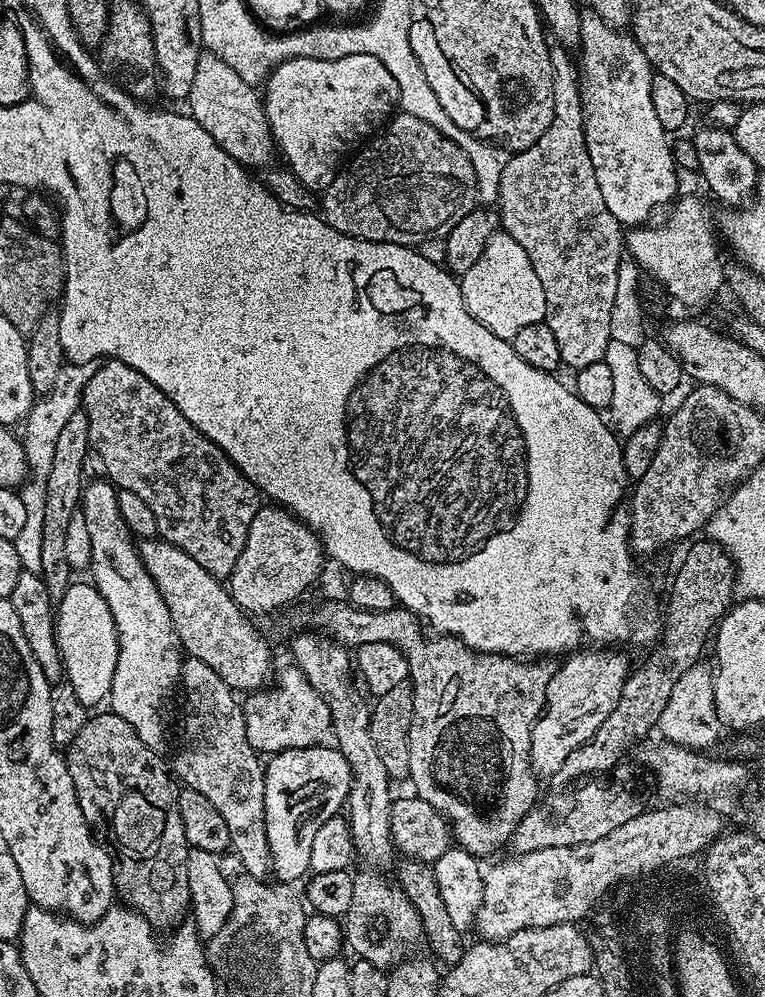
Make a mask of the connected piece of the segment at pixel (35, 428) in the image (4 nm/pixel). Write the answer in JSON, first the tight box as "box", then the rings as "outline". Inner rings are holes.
{"box":[22,357,105,476],"outline":[[[105,357],[92,358],[90,362],[82,364],[65,363],[57,375],[51,390],[42,399],[33,403],[32,410],[24,421],[24,436],[22,432],[22,443],[24,453],[27,456],[29,473],[40,472],[40,476],[47,476],[56,449],[57,439],[72,414],[81,407],[83,391],[89,384],[90,378],[102,368]]]}

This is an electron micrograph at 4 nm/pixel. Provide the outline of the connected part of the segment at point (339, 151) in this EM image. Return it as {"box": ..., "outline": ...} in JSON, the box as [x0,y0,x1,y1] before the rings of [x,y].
{"box":[262,54,400,190],"outline":[[[350,54],[338,61],[314,58],[287,60],[277,64],[268,73],[266,87],[268,89],[262,92],[264,113],[268,116],[268,125],[279,155],[282,160],[284,156],[286,168],[311,190],[329,188],[345,161],[365,141],[377,135],[381,125],[397,111],[400,102],[400,91],[398,82],[394,82],[394,74],[390,74],[390,70],[386,70],[386,66],[382,66],[382,62],[370,54]]]}

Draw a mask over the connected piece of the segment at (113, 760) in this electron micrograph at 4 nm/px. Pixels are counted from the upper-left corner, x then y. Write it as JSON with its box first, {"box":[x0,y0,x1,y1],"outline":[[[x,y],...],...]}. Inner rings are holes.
{"box":[66,710,192,930],"outline":[[[111,710],[100,712],[97,716],[89,715],[78,736],[66,748],[68,773],[80,799],[82,814],[96,841],[107,850],[108,857],[112,859],[112,881],[116,884],[119,899],[121,896],[124,899],[121,901],[127,907],[146,918],[153,929],[176,930],[185,923],[192,903],[188,885],[190,849],[182,830],[182,814],[178,810],[180,788],[160,754],[157,749],[146,746],[142,738],[138,738],[134,726],[130,726],[126,718],[118,718]]]}

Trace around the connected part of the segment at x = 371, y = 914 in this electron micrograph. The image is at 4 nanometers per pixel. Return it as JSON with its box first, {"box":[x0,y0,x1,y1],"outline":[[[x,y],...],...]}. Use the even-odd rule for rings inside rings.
{"box":[343,870,424,970],"outline":[[[372,870],[376,872],[356,872],[355,884],[353,886],[353,904],[350,906],[346,919],[343,921],[343,939],[346,941],[347,947],[352,947],[359,959],[373,963],[374,966],[381,970],[391,970],[401,963],[409,955],[408,952],[416,943],[423,941],[424,926],[422,918],[418,914],[418,910],[414,908],[410,902],[410,898],[406,898],[406,894],[398,886],[390,885],[384,881],[383,871]]]}

